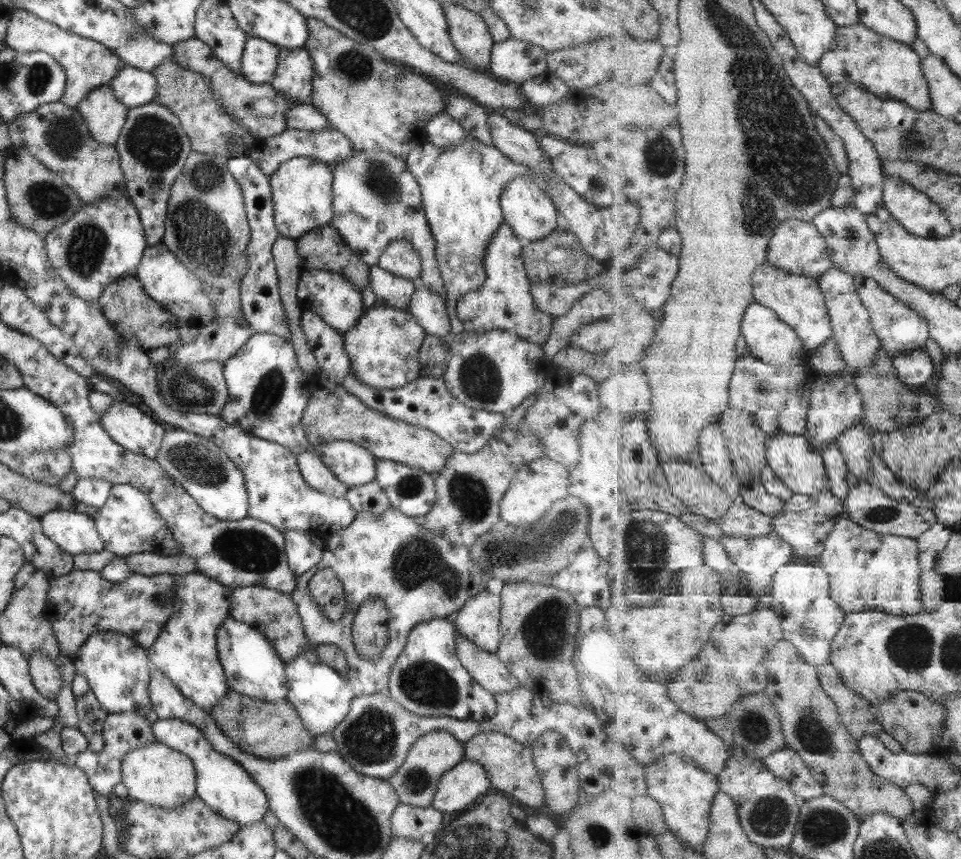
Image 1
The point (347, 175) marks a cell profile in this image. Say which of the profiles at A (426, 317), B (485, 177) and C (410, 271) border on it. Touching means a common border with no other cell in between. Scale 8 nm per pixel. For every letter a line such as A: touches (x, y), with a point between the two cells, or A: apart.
A: touches (428, 288)
B: touches (428, 227)
C: touches (411, 249)

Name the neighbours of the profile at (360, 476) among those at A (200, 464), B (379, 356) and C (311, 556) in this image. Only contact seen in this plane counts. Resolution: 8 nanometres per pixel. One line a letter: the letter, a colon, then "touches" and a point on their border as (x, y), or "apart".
A: apart
B: apart
C: apart

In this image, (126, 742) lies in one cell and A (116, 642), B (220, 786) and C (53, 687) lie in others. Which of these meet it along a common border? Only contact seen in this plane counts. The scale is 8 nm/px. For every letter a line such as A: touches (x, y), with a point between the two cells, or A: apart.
A: touches (127, 712)
B: touches (152, 732)
C: apart

